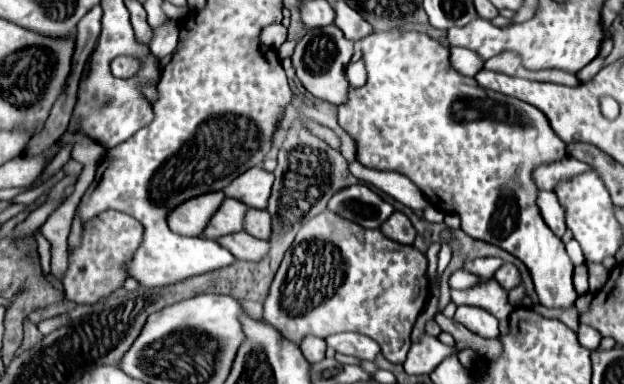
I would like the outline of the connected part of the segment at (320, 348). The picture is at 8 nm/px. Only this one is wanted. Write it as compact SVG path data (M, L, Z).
M306 336L300 344L300 350L304 354L304 358L310 362L310 364L316 364L324 358L324 352L326 352L326 342L322 338L316 338L316 336Z

